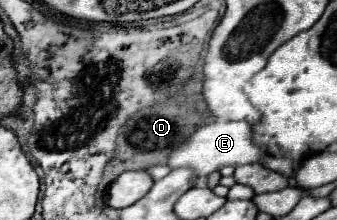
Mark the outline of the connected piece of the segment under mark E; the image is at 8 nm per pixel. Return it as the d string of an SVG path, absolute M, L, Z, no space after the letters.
M214 122L198 128L182 146L174 148L168 158L170 168L194 168L196 174L208 176L214 170L222 170L224 166L242 166L242 164L260 164L260 160L268 156L268 152L252 140L252 124L248 122Z

